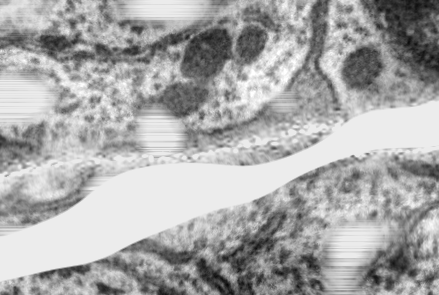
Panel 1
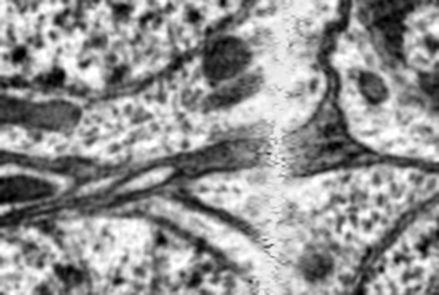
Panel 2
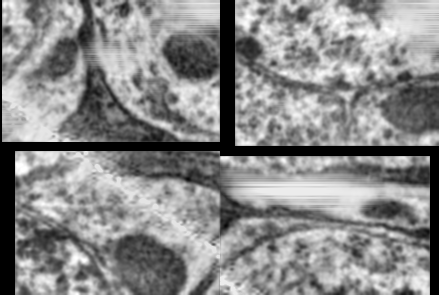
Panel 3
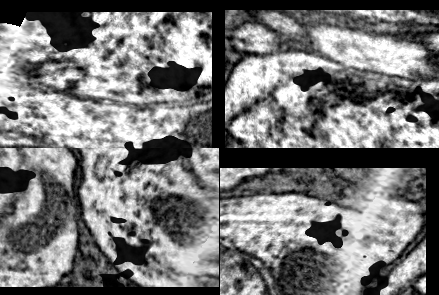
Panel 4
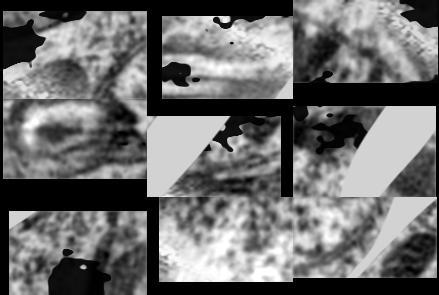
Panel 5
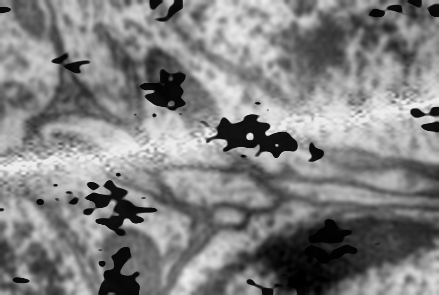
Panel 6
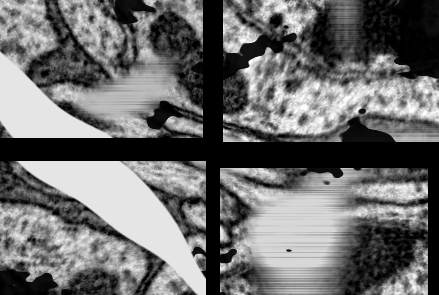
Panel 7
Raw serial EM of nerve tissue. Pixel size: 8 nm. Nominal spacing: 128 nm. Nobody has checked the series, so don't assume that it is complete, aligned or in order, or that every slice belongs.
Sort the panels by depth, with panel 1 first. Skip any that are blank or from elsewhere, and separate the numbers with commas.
1, 2, 3, 4, 5, 6, 7

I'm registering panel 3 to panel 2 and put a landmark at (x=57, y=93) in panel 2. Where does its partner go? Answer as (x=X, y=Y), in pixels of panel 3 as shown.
(x=394, y=83)

